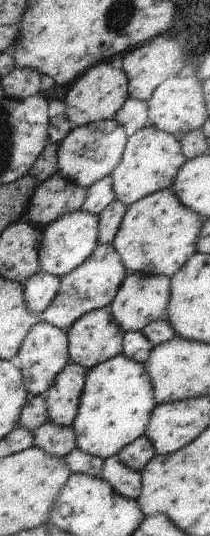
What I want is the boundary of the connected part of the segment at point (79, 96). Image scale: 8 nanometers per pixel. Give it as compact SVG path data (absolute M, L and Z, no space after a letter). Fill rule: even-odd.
M103 61L92 67L68 91L63 114L50 119L50 142L61 144L77 127L84 127L91 123L108 121L115 118L119 111L126 106L130 98L130 79L123 69L115 69L110 61Z

